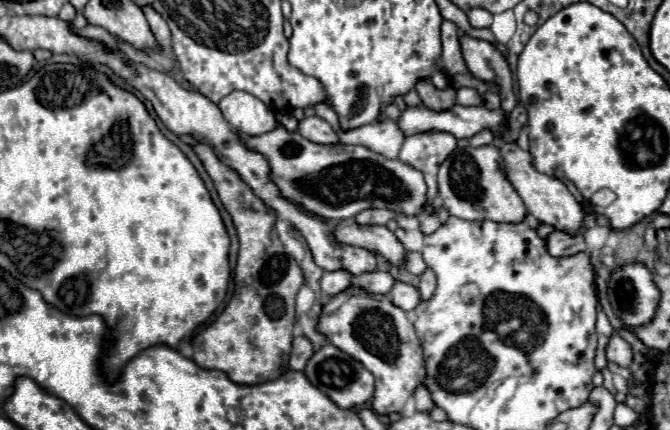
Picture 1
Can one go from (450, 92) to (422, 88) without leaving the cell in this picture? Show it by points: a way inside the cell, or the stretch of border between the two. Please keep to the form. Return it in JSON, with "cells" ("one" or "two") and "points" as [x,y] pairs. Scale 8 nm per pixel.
{"cells":"one","points":[[447,94]]}

